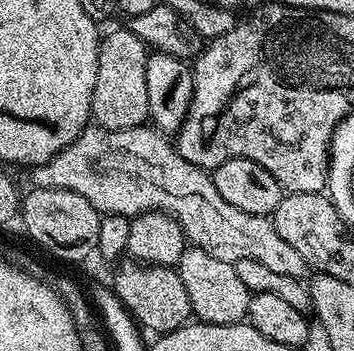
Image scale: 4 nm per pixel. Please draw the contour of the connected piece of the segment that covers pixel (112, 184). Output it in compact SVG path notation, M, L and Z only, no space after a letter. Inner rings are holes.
M97 125L87 126L76 137L76 141L72 141L72 145L68 145L60 153L56 153L48 161L37 164L33 168L34 171L30 175L31 184L34 187L43 187L44 189L68 189L72 193L80 193L80 197L84 197L84 201L88 201L102 215L125 215L133 217L135 215L143 215L145 211L164 211L170 215L182 227L182 231L186 235L187 240L193 246L201 249L204 253L212 253L212 257L220 257L220 261L228 261L234 264L236 261L260 261L260 265L272 269L272 273L280 273L280 277L292 277L293 279L302 279L305 271L308 271L308 265L304 261L304 257L300 257L300 253L296 253L296 249L292 249L292 245L288 245L284 241L284 237L280 237L280 233L276 233L273 222L265 215L253 215L252 213L244 213L244 209L236 209L236 205L228 205L228 201L224 201L224 197L220 197L219 191L216 190L213 178L202 168L192 165L188 161L184 161L184 157L180 157L177 146L173 142L170 143L163 132L155 129L150 125L133 127L132 129L120 129L119 131L110 131L107 127Z

